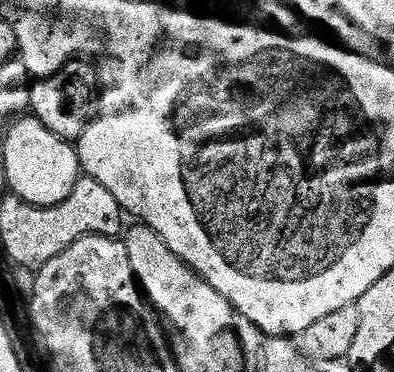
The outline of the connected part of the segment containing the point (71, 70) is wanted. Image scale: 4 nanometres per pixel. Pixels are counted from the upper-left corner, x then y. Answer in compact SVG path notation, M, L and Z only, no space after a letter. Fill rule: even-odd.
M71 62L61 68L55 76L38 78L30 84L29 111L40 122L44 122L44 126L48 126L48 130L52 130L52 134L76 142L94 121L100 99L99 84L100 81L93 63Z

